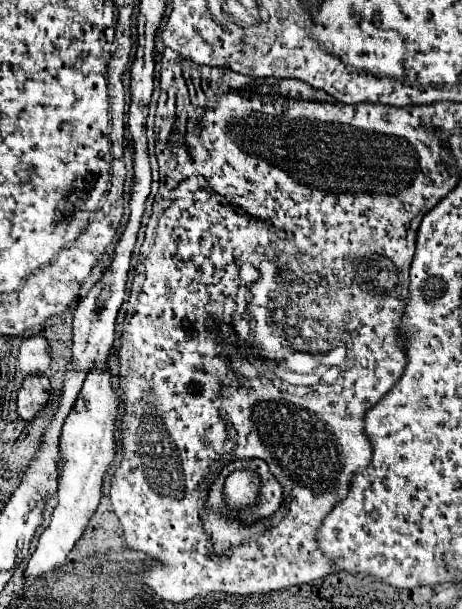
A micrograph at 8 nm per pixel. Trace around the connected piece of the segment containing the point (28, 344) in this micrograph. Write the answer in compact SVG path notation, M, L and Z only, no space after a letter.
M42 335L26 337L20 343L18 351L18 367L24 375L34 373L46 373L50 367L50 353L48 353L48 341Z

